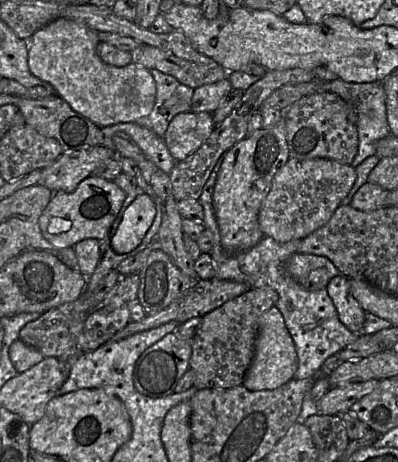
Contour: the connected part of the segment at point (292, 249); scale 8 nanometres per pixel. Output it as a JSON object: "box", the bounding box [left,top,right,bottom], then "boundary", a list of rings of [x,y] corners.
{"box":[198,159,359,380],"boundary":[[[223,159],[217,162],[198,200],[204,209],[204,224],[213,233],[213,249],[210,255],[215,264],[214,278],[244,283],[256,289],[270,287],[275,290],[279,295],[275,306],[282,313],[286,327],[296,347],[298,369],[295,372],[294,378],[314,378],[316,380],[316,375],[325,362],[352,344],[359,334],[351,332],[340,321],[336,308],[326,289],[309,291],[285,270],[285,263],[294,253],[297,253],[296,251],[302,243],[301,239],[279,243],[270,237],[264,237],[256,246],[246,252],[236,255],[229,255],[225,252],[221,244],[221,233],[213,200],[213,193],[222,162]]]}

